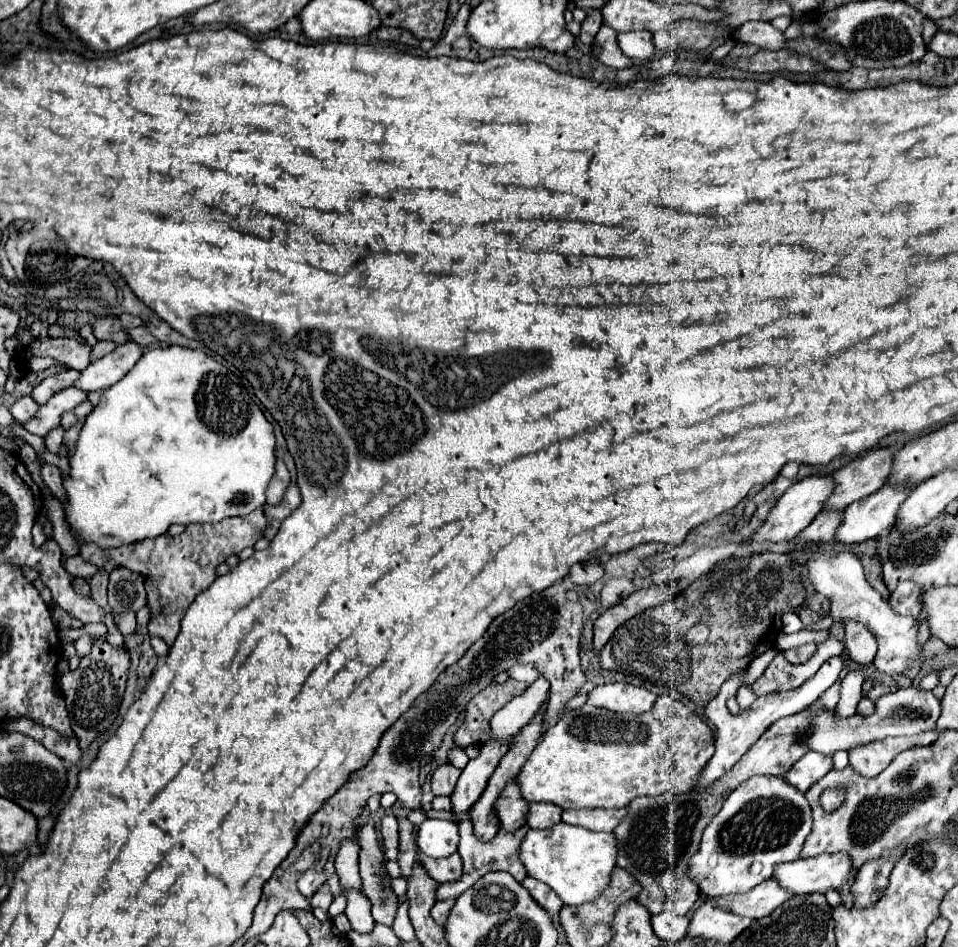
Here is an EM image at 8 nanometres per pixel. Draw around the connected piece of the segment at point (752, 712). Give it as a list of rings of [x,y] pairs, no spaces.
[[[841,657],[827,659],[827,661],[821,665],[821,671],[817,671],[817,675],[813,675],[813,679],[809,679],[809,683],[803,683],[801,687],[797,687],[797,689],[793,689],[793,691],[779,691],[779,693],[771,693],[771,695],[761,695],[761,697],[757,697],[757,699],[753,701],[753,705],[751,705],[747,711],[743,711],[743,713],[737,715],[737,717],[727,711],[725,703],[727,703],[727,699],[729,699],[731,695],[737,695],[739,687],[743,685],[743,675],[745,675],[745,671],[739,671],[737,675],[731,675],[731,677],[721,685],[719,693],[715,695],[715,699],[711,699],[711,701],[707,703],[707,707],[705,707],[707,719],[717,727],[715,755],[709,759],[707,767],[701,771],[699,781],[697,781],[697,785],[693,787],[693,791],[705,791],[713,781],[717,781],[719,777],[723,777],[723,775],[749,751],[749,747],[767,731],[767,727],[769,727],[771,723],[775,723],[775,721],[781,719],[781,717],[795,715],[795,713],[807,709],[815,699],[819,699],[819,695],[821,695],[823,691],[827,691],[827,689],[839,679],[839,673],[841,673],[845,667],[847,667],[847,663],[845,663],[845,659],[841,659]]]

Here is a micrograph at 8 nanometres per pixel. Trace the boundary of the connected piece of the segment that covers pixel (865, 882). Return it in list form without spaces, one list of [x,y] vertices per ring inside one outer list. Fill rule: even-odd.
[[[871,859],[865,863],[855,879],[851,891],[855,893],[855,905],[867,907],[873,905],[889,885],[889,875],[897,859]]]

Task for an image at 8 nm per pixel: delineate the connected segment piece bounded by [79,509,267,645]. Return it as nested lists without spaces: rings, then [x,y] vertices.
[[[259,509],[249,513],[247,517],[229,517],[221,523],[191,523],[177,537],[165,533],[161,537],[143,539],[117,549],[101,549],[95,543],[87,543],[81,547],[79,555],[97,567],[103,567],[105,571],[127,567],[139,573],[145,579],[145,591],[149,595],[149,635],[161,637],[167,645],[173,645],[187,607],[201,591],[205,591],[215,581],[217,565],[221,565],[229,555],[241,553],[245,547],[253,547],[257,539],[265,535],[265,529],[267,519],[263,509]]]

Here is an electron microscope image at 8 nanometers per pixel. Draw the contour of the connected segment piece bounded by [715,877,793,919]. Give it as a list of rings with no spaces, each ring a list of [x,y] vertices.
[[[771,877],[747,893],[725,895],[725,897],[717,897],[715,901],[717,901],[717,905],[721,905],[723,909],[729,909],[733,913],[739,913],[739,915],[745,915],[751,919],[761,919],[761,917],[767,917],[777,907],[781,907],[791,897],[793,897],[793,893],[785,891]]]

